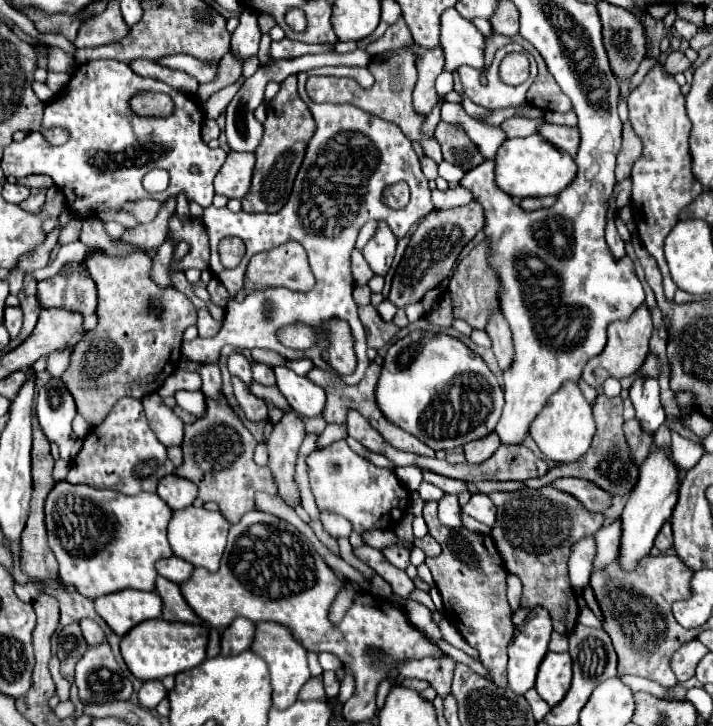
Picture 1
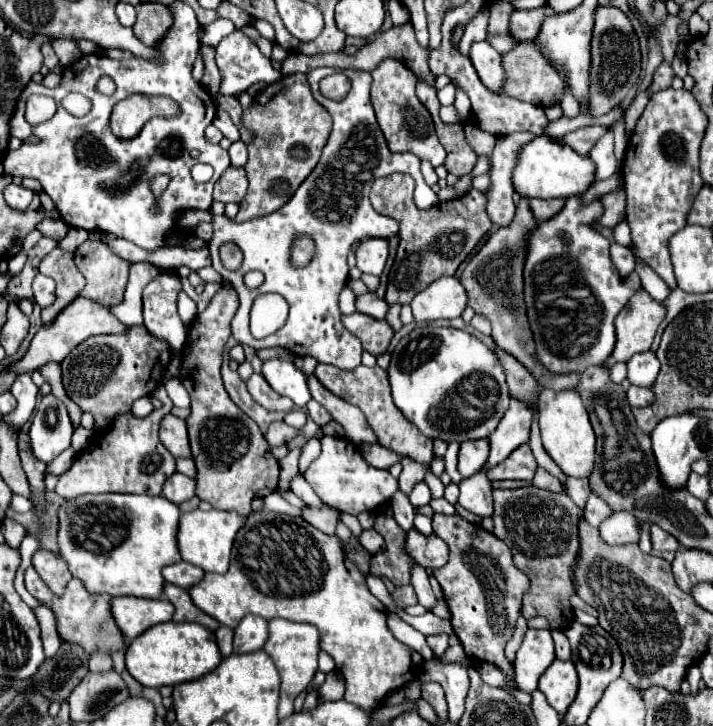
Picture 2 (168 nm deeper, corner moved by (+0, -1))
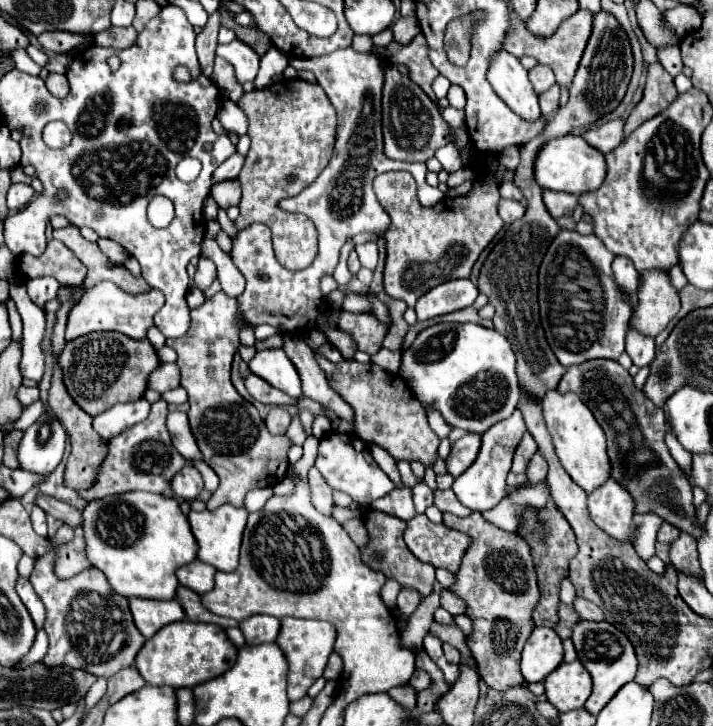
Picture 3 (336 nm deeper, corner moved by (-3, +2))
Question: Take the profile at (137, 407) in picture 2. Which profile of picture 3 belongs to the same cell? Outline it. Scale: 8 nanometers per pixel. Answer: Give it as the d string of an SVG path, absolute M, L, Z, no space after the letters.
M144 397L132 403L114 405L108 411L94 417L94 429L104 441L110 441L112 437L120 435L120 431L144 421L148 417L148 411L150 403Z

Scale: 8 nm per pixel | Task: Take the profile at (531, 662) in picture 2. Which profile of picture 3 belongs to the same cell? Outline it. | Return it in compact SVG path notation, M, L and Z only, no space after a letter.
M536 627L522 651L522 675L526 683L544 681L562 663L562 639L550 627Z

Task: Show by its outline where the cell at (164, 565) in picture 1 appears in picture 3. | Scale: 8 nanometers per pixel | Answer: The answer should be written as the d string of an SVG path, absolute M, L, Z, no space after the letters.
M196 559L196 561L180 567L176 571L176 575L178 575L178 581L184 587L188 587L192 591L198 591L202 595L202 593L208 593L214 587L216 569L212 565L208 565L208 563L204 563L204 561Z

